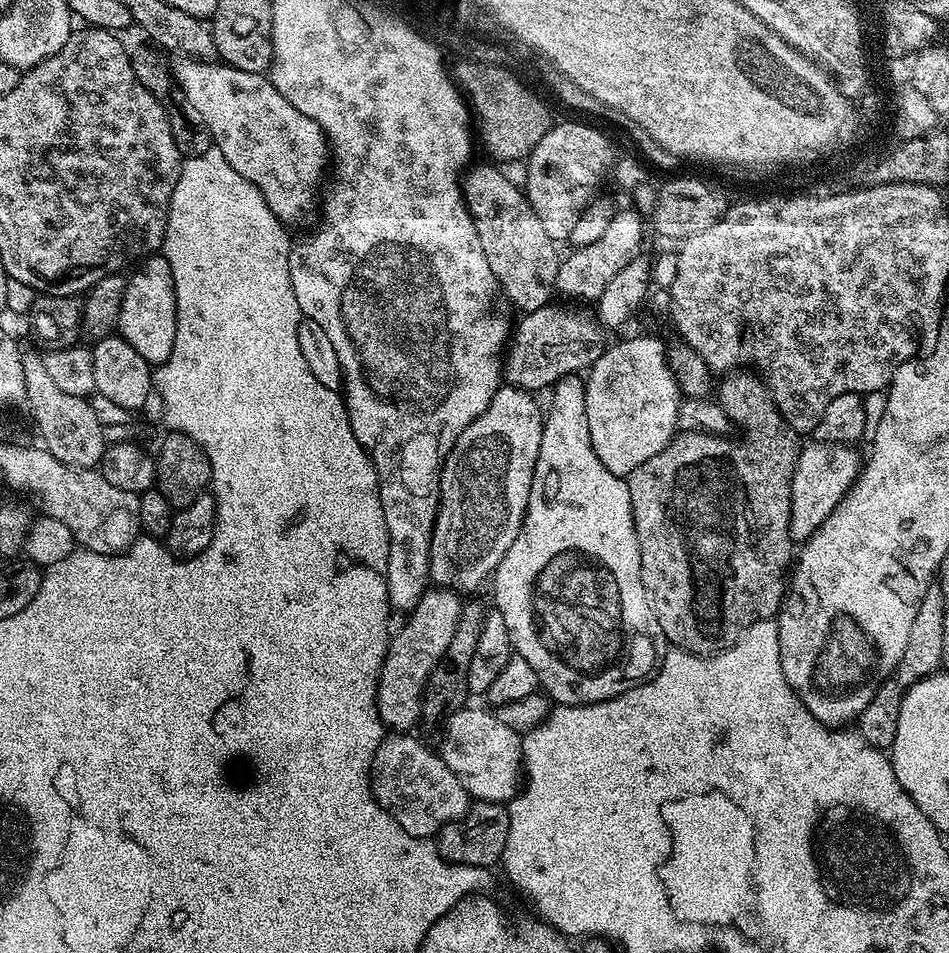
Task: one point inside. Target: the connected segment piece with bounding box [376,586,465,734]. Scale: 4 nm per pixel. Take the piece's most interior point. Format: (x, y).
(411, 656)

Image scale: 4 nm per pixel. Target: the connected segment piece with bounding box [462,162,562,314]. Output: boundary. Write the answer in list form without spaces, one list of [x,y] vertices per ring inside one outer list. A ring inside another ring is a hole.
[[[487,163],[469,167],[462,176],[464,201],[478,230],[478,242],[482,242],[486,262],[490,262],[505,298],[524,312],[539,313],[553,303],[552,295],[555,297],[558,292],[562,256],[556,253],[557,241],[546,234],[521,185],[503,176],[495,163]]]

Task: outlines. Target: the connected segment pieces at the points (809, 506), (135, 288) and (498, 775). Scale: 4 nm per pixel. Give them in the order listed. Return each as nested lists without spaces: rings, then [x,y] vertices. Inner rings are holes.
[[[805,443],[800,449],[800,457],[792,479],[792,509],[790,510],[790,534],[793,541],[803,542],[830,518],[838,502],[850,491],[860,475],[862,456],[851,444]]]
[[[162,254],[147,257],[143,264],[144,268],[138,269],[132,277],[130,275],[127,277],[122,298],[122,310],[118,314],[116,327],[122,339],[130,342],[130,346],[134,346],[134,350],[138,350],[138,354],[142,354],[142,358],[146,358],[148,364],[159,366],[166,362],[166,358],[170,358],[170,350],[174,350],[174,330],[176,329],[174,278],[170,274],[168,259]]]
[[[465,706],[447,717],[442,755],[473,801],[504,804],[522,787],[524,745],[521,733],[510,730],[506,722],[498,722],[495,711],[484,708]]]

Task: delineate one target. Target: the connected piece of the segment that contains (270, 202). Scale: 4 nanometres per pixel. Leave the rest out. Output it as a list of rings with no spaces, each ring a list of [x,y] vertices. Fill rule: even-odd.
[[[187,55],[174,60],[171,61],[170,71],[176,85],[182,90],[185,103],[194,113],[195,119],[211,134],[215,148],[222,150],[222,158],[226,158],[226,162],[230,162],[230,166],[234,166],[234,170],[246,178],[246,182],[258,189],[262,198],[266,198],[266,206],[270,206],[281,223],[285,226],[302,223],[311,211],[313,213],[317,209],[318,189],[330,164],[328,140],[318,122],[302,114],[302,110],[290,106],[290,102],[278,94],[267,75],[238,70],[226,63],[193,59]]]

